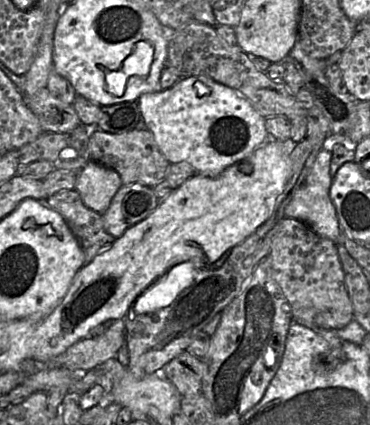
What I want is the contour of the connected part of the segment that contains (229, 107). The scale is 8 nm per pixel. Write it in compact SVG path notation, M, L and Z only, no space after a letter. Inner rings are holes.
M184 75L171 88L144 93L138 100L141 116L155 143L169 163L188 163L197 175L218 175L227 167L248 158L264 145L269 135L262 117L241 94L207 76Z

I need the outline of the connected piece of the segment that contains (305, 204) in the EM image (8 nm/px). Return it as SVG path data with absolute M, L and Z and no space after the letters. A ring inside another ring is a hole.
M322 148L313 163L302 186L295 192L292 199L286 205L284 214L286 217L300 220L308 225L317 235L327 238L336 243L341 233L341 227L333 202L330 199L330 176L331 151Z

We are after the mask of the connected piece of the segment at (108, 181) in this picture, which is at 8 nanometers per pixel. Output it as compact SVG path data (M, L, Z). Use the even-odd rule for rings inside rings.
M90 160L77 172L74 189L87 208L102 215L122 185L115 170Z

